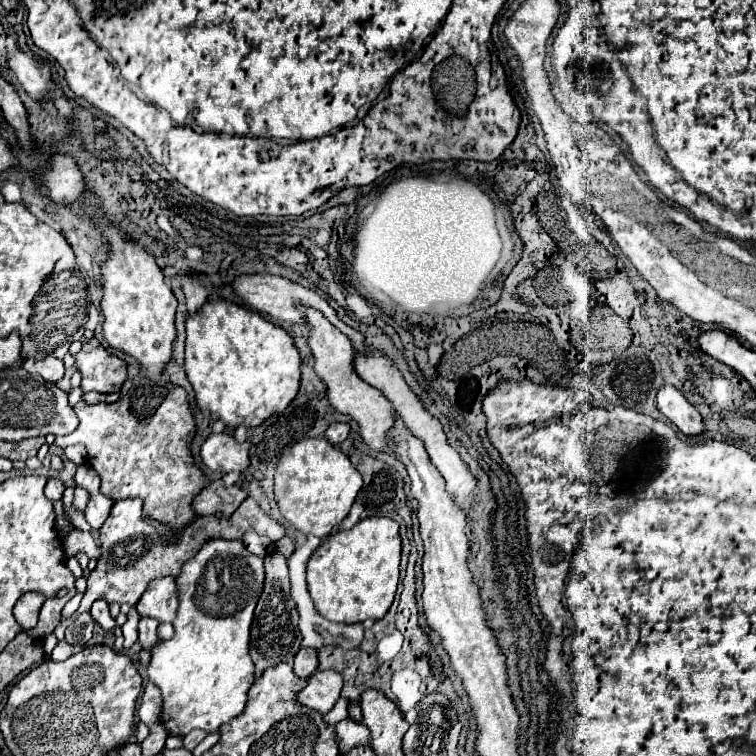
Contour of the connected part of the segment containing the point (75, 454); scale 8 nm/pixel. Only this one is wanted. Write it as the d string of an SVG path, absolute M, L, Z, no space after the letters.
M72 445L72 447L66 447L64 449L64 455L74 461L76 465L82 465L86 461L86 449L82 445Z

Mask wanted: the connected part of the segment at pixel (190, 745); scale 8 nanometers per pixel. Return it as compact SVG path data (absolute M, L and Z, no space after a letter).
M194 729L194 731L190 731L190 733L184 737L184 747L186 747L188 751L192 751L204 737L206 737L206 733L204 733L202 729Z

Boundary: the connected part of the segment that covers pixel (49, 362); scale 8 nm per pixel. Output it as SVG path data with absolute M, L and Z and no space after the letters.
M54 355L52 357L44 357L42 361L38 361L36 367L38 367L38 373L46 381L52 381L52 383L56 383L64 375L64 363L60 359L56 359Z

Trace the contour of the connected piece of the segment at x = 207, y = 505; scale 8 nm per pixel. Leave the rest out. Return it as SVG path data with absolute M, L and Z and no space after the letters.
M218 479L210 483L198 499L194 499L194 509L198 515L220 515L220 517L232 517L234 511L242 505L242 501L248 497L246 491L242 491L240 485L230 485L228 487L228 497L226 497L226 487L224 481Z

